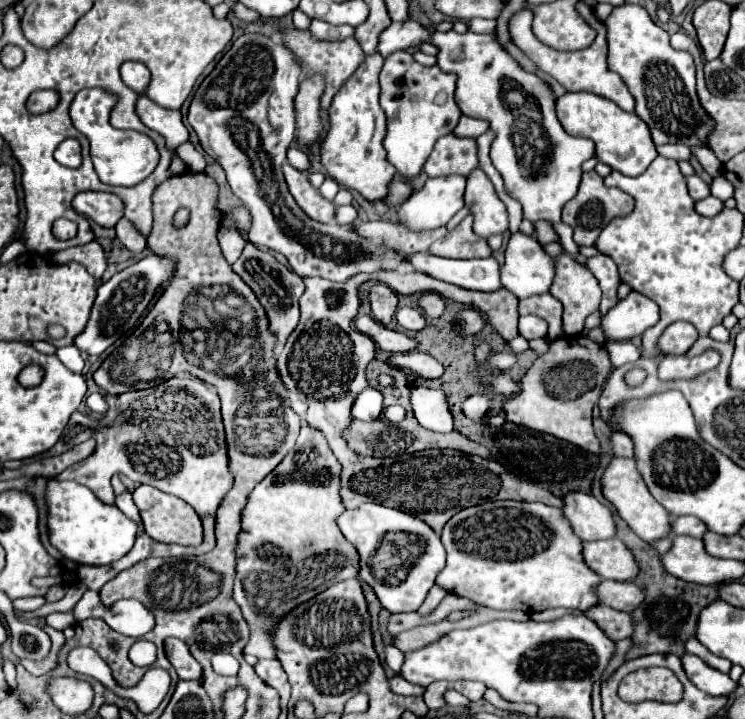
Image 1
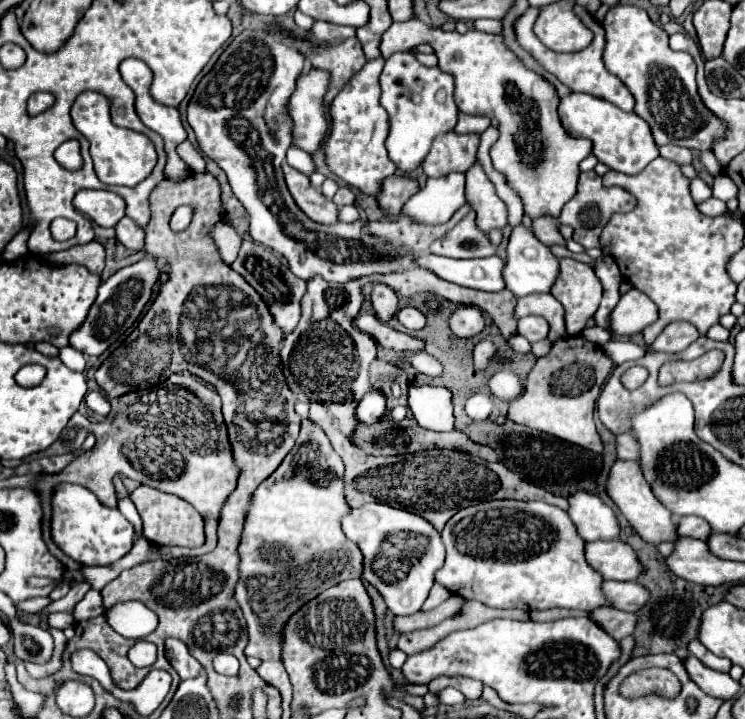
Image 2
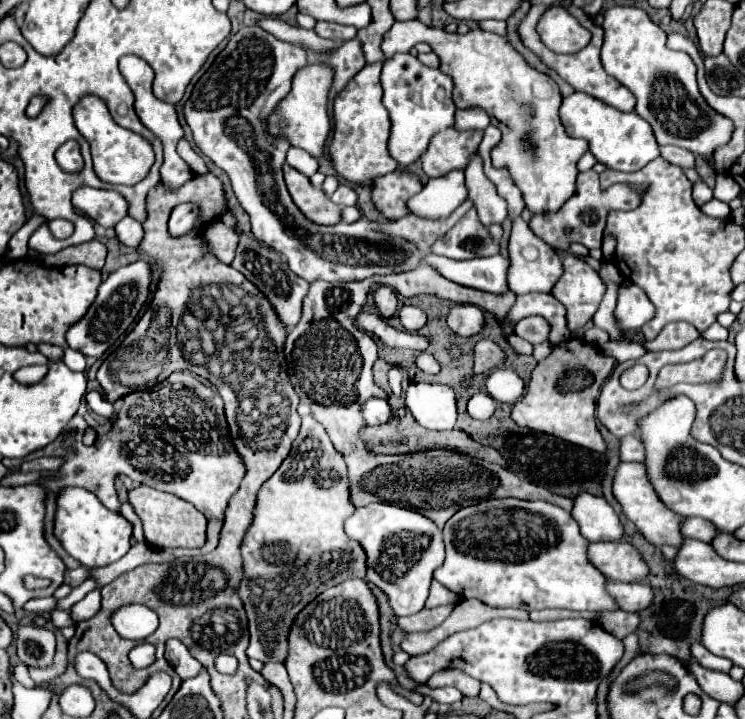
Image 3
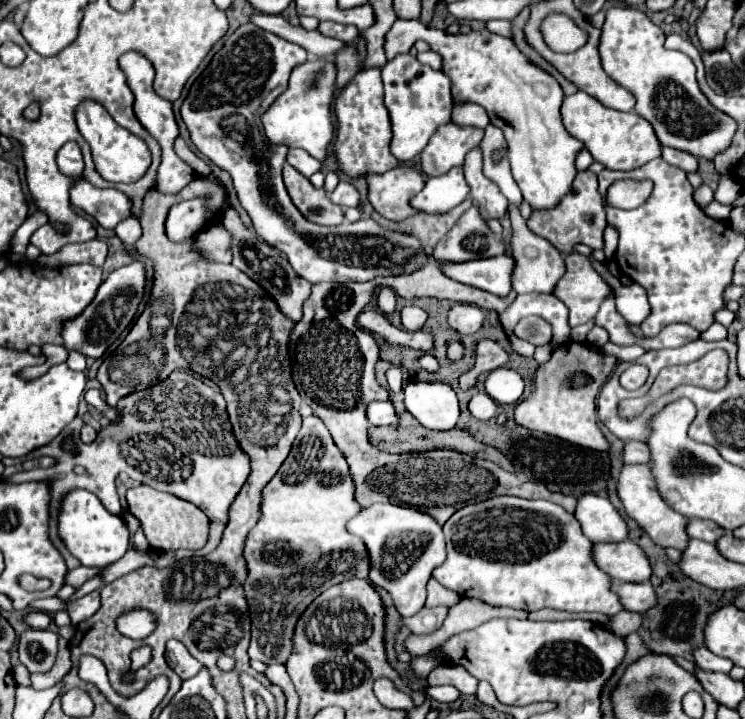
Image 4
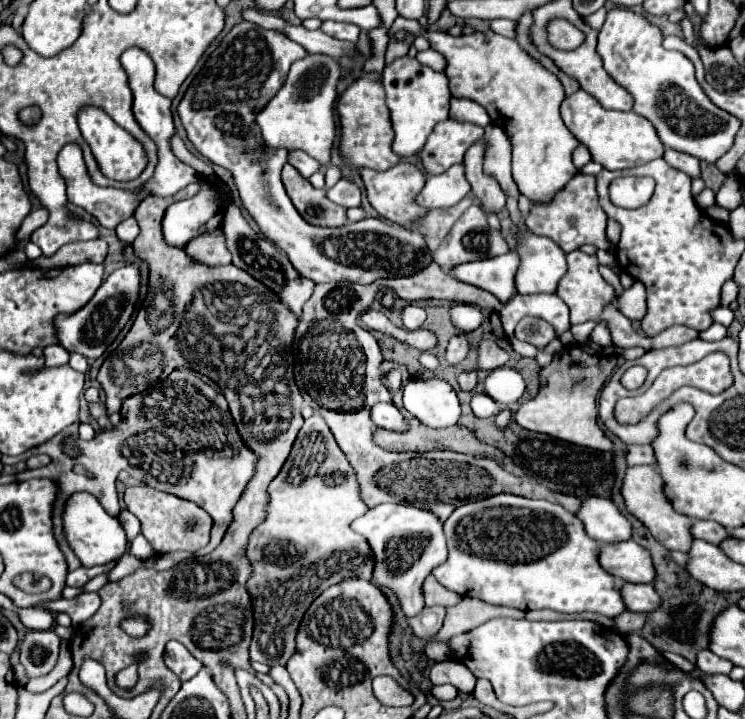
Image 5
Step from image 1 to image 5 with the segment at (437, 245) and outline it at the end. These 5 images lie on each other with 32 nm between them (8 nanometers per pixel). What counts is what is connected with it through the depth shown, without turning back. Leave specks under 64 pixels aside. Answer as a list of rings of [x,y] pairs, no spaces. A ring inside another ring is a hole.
[[[472,204],[458,218],[458,222],[452,226],[452,230],[448,232],[448,236],[442,240],[442,244],[434,252],[434,262],[438,262],[442,268],[452,268],[456,264],[464,264],[464,262],[472,262],[472,260],[484,260],[484,258],[506,254],[506,252],[508,252],[506,240],[500,236],[500,232],[490,230],[484,212],[476,204]]]

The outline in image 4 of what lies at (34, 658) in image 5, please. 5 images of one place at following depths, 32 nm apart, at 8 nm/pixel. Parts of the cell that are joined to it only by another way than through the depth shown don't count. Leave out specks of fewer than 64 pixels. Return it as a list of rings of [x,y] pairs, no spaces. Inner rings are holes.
[[[26,628],[18,636],[18,654],[20,662],[30,670],[30,672],[44,672],[50,670],[56,658],[56,642],[58,634],[54,630],[36,630],[36,628]]]

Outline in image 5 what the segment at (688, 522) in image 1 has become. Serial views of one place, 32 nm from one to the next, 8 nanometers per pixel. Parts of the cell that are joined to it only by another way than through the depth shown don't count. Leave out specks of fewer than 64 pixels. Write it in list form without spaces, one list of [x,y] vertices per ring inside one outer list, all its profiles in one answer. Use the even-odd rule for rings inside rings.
[[[694,520],[692,528],[690,528],[690,534],[694,538],[700,538],[700,540],[706,540],[710,544],[720,544],[720,540],[724,540],[728,536],[728,530],[722,528],[720,524],[716,522],[708,522],[708,520]]]

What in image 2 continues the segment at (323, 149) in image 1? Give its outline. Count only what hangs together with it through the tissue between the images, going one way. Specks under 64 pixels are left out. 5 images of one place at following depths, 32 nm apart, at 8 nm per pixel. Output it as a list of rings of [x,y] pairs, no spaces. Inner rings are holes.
[[[382,56],[366,60],[366,64],[338,92],[338,96],[330,106],[330,118],[332,118],[330,136],[324,142],[324,154],[326,154],[324,160],[328,170],[346,186],[356,188],[372,198],[380,194],[384,180],[394,176],[396,172],[396,166],[390,164],[384,148],[384,140],[388,136],[388,114],[378,102],[380,98],[378,76],[382,72],[382,66],[384,66]]]

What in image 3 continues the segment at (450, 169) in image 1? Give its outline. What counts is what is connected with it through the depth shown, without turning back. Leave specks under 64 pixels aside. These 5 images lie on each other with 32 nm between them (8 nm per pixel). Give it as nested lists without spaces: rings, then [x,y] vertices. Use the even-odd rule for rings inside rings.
[[[456,128],[438,132],[428,146],[428,152],[422,156],[426,176],[438,178],[452,170],[466,170],[480,140],[482,132],[456,132]]]

